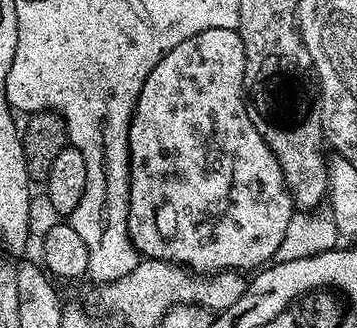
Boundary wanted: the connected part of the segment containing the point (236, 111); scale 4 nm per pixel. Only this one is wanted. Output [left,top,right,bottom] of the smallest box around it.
[129,29,294,275]

